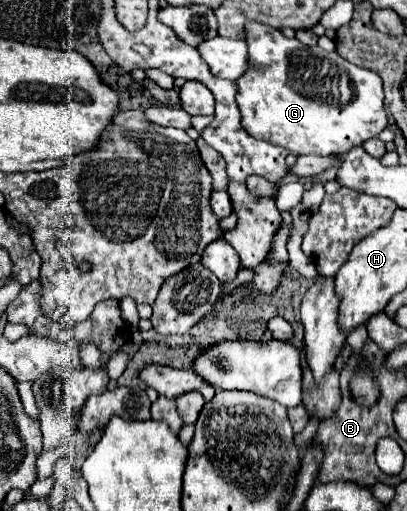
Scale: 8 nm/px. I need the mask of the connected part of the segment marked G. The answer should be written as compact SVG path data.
M256 22L246 26L246 42L250 50L250 70L238 80L240 92L236 102L242 112L242 126L254 138L288 148L294 156L344 156L348 150L376 138L388 126L382 80L372 70L344 60L338 52L324 52L322 48L304 46L296 38L286 38L280 30L270 30L270 26Z

